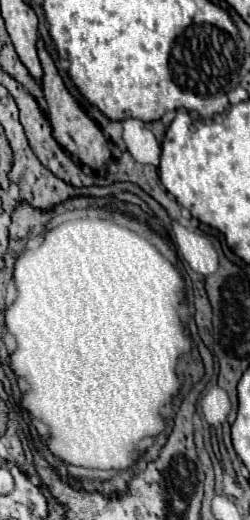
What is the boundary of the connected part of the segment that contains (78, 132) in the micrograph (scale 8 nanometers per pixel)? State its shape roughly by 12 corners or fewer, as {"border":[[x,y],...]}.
{"border":[[42,40],[38,56],[56,142],[90,170],[104,170],[110,146],[80,110]]}

